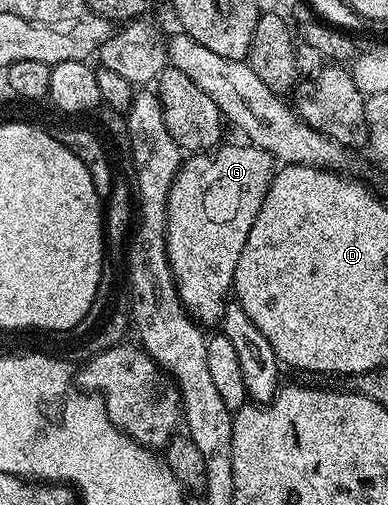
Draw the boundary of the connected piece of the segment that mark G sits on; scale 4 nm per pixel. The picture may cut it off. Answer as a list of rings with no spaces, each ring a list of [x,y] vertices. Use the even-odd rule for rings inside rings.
[[[218,145],[211,151],[190,154],[177,170],[167,197],[165,252],[181,304],[185,306],[189,316],[202,325],[217,325],[221,322],[225,304],[231,299],[233,274],[237,268],[239,253],[243,253],[247,233],[251,233],[251,225],[255,225],[255,217],[263,205],[263,197],[267,197],[267,189],[275,174],[275,160],[271,153],[252,145],[225,146]]]

